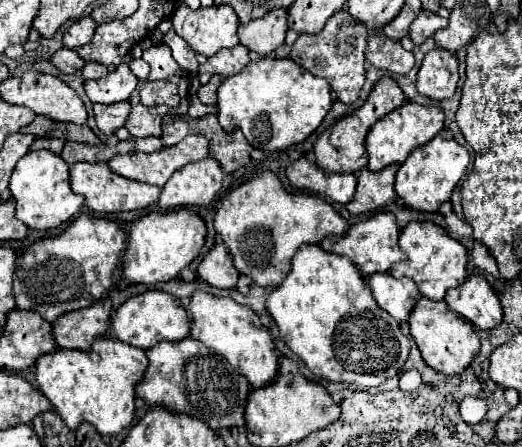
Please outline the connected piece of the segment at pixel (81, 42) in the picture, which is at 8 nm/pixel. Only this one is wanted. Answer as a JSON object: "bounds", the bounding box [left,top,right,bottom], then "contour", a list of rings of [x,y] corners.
{"bounds":[63,16,97,50],"contour":[[[85,16],[85,18],[79,18],[75,20],[69,30],[65,32],[63,36],[63,44],[67,48],[73,48],[77,50],[77,46],[85,46],[91,38],[93,38],[93,30],[97,28],[97,24],[93,24],[93,18],[91,16]]]}

